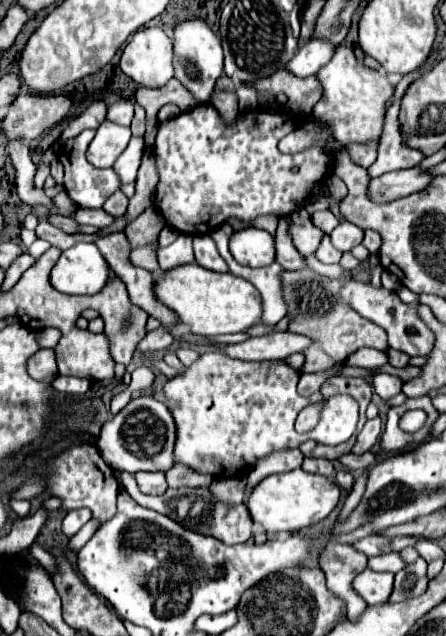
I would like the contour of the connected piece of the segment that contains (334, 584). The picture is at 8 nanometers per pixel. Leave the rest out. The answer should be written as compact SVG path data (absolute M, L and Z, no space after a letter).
M329 545L319 557L319 565L327 575L329 591L345 603L347 617L357 619L367 603L355 593L353 579L367 567L367 557L351 545Z

